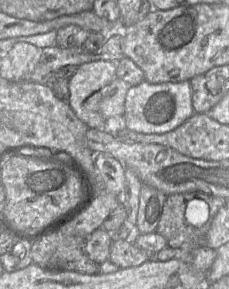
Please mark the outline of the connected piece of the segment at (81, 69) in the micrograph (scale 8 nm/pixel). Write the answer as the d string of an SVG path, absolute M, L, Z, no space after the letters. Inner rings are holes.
M93 61L78 66L76 73L69 78L70 99L69 106L76 116L91 129L106 128L106 120L100 113L99 103L102 89L117 77L117 64L112 61Z

